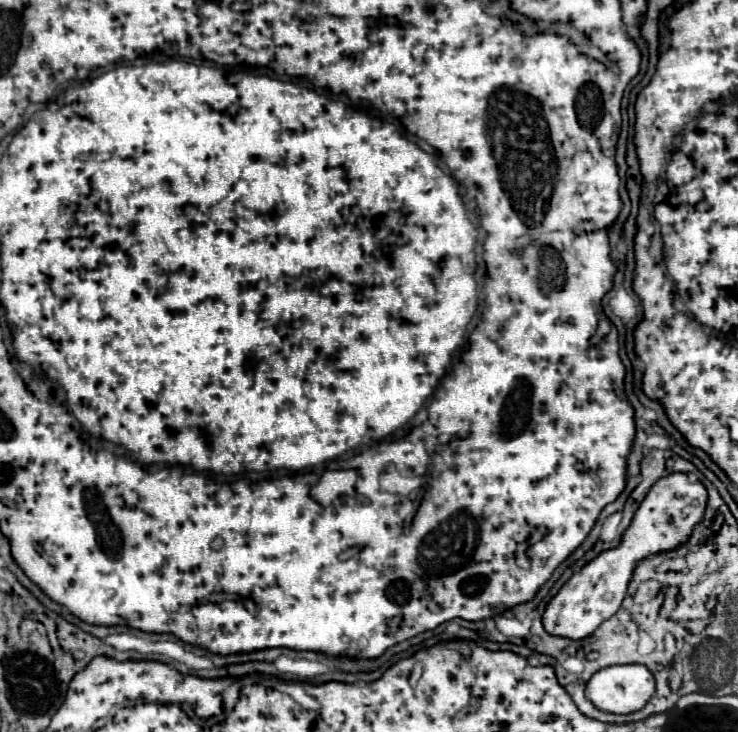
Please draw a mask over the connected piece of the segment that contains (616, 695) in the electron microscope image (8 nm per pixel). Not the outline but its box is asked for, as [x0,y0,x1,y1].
[585,664,655,714]

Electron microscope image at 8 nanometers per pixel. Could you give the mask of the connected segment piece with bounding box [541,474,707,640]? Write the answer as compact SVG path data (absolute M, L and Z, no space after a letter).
M669 474L661 478L641 502L639 510L633 516L631 526L623 534L621 544L617 548L601 552L597 558L585 564L551 598L541 618L544 629L553 636L563 636L573 640L587 638L589 634L593 634L601 622L609 620L619 610L637 562L651 554L673 550L679 544L683 544L689 538L693 526L701 522L705 504L707 504L707 490L701 482L693 484L687 480L685 474Z

